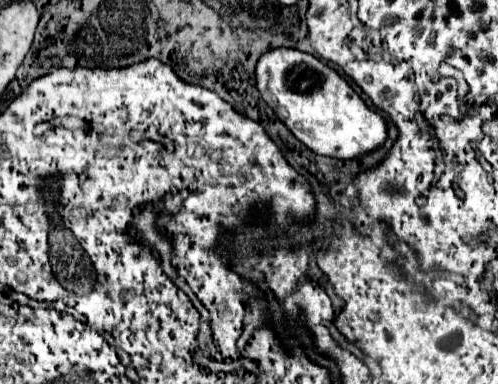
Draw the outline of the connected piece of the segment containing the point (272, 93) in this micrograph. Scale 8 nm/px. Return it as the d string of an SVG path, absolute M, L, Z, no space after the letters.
M294 48L268 50L256 64L256 86L288 130L316 154L350 160L386 140L382 116L372 112L334 68L312 54Z

